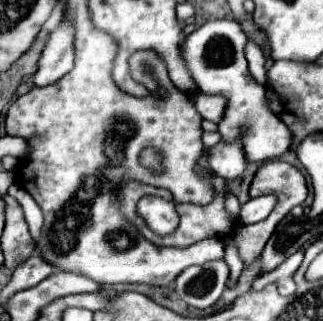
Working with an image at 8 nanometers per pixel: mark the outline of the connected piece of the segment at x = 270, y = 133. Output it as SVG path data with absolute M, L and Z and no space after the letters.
M233 18L209 20L209 24L205 22L193 34L189 34L185 42L189 44L189 70L197 82L197 88L205 94L227 94L227 114L223 116L223 122L219 122L223 142L233 144L241 136L247 162L267 162L287 152L291 132L287 126L283 126L283 122L279 122L279 118L275 118L275 114L271 114L271 110L267 110L267 102L263 102L265 86L261 86L247 70L247 34L243 32L241 24Z

